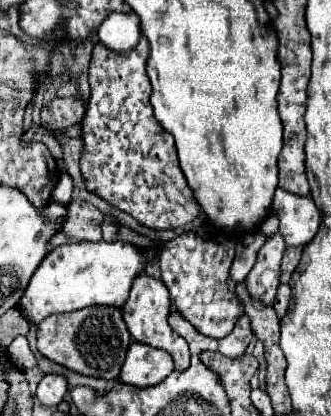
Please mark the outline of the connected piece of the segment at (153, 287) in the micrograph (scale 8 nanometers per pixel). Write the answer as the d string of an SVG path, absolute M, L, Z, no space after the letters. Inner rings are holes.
M138 275L132 283L132 289L130 289L130 295L126 299L126 303L122 305L122 315L124 315L124 321L126 321L126 327L132 335L134 341L140 341L140 343L148 343L150 347L156 347L156 349L162 349L166 353L172 355L174 359L174 369L176 371L184 371L188 365L190 365L190 353L188 353L188 343L170 329L168 325L168 313L170 313L170 295L168 295L168 289L166 285L160 281L160 279L154 279L150 275Z

